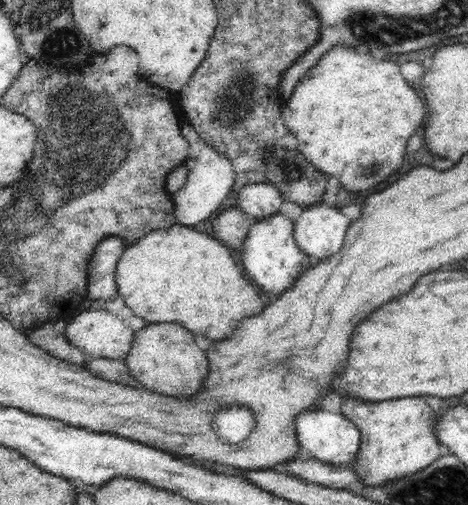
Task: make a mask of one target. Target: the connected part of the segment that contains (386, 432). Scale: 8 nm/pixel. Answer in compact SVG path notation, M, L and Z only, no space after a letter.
M348 395L343 397L341 414L360 429L360 451L351 467L366 487L384 488L384 484L388 486L394 480L400 480L404 476L424 470L442 455L440 441L436 439L434 430L432 430L432 416L436 416L436 412L426 404L426 400L421 396L368 403L360 402L360 399L354 399Z

